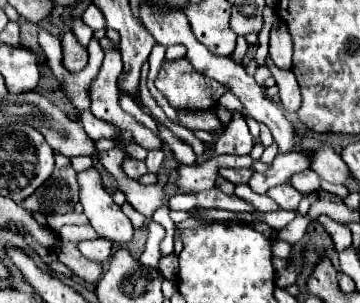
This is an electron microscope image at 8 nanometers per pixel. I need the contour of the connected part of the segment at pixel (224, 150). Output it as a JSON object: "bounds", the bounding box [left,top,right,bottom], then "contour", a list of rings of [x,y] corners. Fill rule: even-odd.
{"bounds":[194,112,264,164],"contour":[[[232,112],[232,120],[226,124],[226,130],[220,136],[214,136],[206,131],[194,134],[198,139],[210,144],[210,148],[206,148],[204,154],[196,158],[196,164],[202,164],[204,160],[210,160],[218,154],[250,154],[254,160],[259,160],[264,152],[262,144],[254,145],[242,112]]]}

